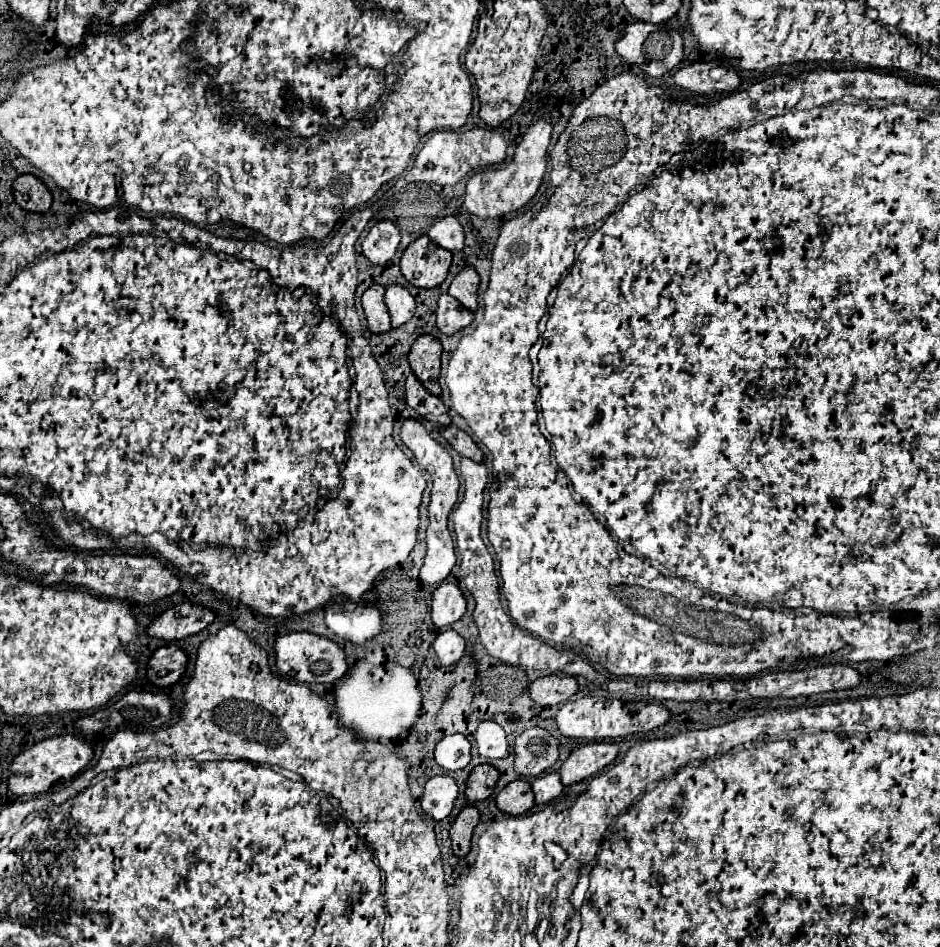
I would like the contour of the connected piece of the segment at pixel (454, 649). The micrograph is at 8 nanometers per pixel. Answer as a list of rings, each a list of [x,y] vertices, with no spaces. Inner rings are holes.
[[[446,629],[436,637],[434,651],[444,667],[454,665],[464,655],[464,639],[456,631]]]

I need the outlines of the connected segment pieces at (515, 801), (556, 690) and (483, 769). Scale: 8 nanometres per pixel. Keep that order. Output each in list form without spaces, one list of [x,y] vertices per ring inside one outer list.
[[[516,779],[512,783],[508,783],[496,797],[496,805],[500,811],[508,813],[508,815],[520,815],[530,811],[536,803],[534,803],[534,793],[532,793],[532,785],[526,779]]]
[[[546,675],[530,685],[530,697],[538,705],[562,705],[570,701],[576,691],[576,679],[562,675]]]
[[[478,765],[474,767],[474,771],[468,777],[466,783],[466,797],[470,801],[484,801],[492,795],[496,781],[498,781],[500,773],[492,767],[492,765]]]

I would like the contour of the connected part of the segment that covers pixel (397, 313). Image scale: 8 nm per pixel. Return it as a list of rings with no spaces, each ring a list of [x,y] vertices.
[[[402,285],[386,287],[384,301],[386,301],[386,307],[388,307],[394,329],[412,319],[416,305],[414,305],[414,297],[408,293],[406,287],[402,287]]]

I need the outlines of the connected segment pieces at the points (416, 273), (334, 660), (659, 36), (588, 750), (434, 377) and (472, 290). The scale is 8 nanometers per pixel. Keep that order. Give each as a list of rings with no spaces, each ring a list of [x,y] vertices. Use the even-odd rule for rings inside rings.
[[[426,235],[406,247],[400,259],[402,275],[420,289],[438,287],[446,277],[452,263],[452,253],[436,247]]]
[[[296,631],[296,633],[288,633],[284,637],[280,637],[274,645],[276,649],[276,667],[280,671],[282,677],[296,681],[296,683],[334,683],[338,679],[342,679],[348,671],[348,663],[346,663],[346,655],[344,651],[330,641],[328,637],[320,637],[314,633],[306,633],[306,631]]]
[[[636,21],[626,29],[626,35],[616,43],[616,51],[628,63],[638,65],[648,77],[662,77],[664,73],[676,69],[676,65],[684,57],[684,45],[678,31],[668,29],[668,25],[664,23],[654,25],[654,23],[642,23],[642,21]]]
[[[594,743],[588,747],[578,747],[560,767],[560,777],[564,785],[578,783],[604,767],[608,767],[618,757],[618,745],[614,743]]]
[[[420,335],[408,353],[414,375],[432,395],[440,395],[440,355],[442,345],[432,335]]]
[[[464,267],[452,281],[448,295],[452,295],[456,301],[460,301],[462,307],[466,307],[468,311],[476,311],[478,309],[478,285],[480,285],[480,277],[476,273],[474,267]]]

